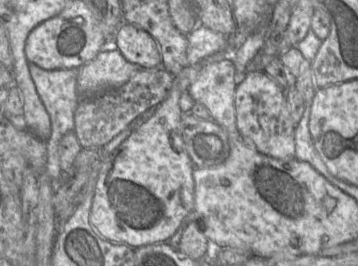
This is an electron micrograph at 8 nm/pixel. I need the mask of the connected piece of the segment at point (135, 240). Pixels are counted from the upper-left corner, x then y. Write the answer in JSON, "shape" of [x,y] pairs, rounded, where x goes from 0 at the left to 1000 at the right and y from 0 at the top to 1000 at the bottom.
{"shape":[[[662,102],[656,124],[645,143],[640,143],[640,184],[634,192],[617,192],[603,199],[587,214],[573,218],[559,237],[547,244],[525,244],[506,271],[486,286],[480,331],[464,365],[464,372],[447,387],[433,414],[430,432],[402,466],[377,481],[363,511],[358,511],[316,571],[307,586],[282,598],[282,635],[277,643],[265,711],[263,711],[263,737],[257,752],[254,793],[249,808],[249,835],[257,857],[293,902],[302,902],[313,914],[341,914],[358,921],[360,929],[380,936],[397,925],[411,925],[422,917],[439,914],[464,914],[497,865],[508,831],[534,801],[542,797],[542,714],[545,714],[545,688],[539,673],[539,639],[542,620],[520,571],[517,545],[508,519],[508,466],[506,447],[508,432],[514,429],[500,406],[500,372],[506,353],[514,342],[522,342],[531,316],[547,297],[556,271],[564,263],[564,244],[570,241],[595,241],[612,233],[628,218],[648,214],[651,184],[645,180],[648,143],[662,132]]]}

